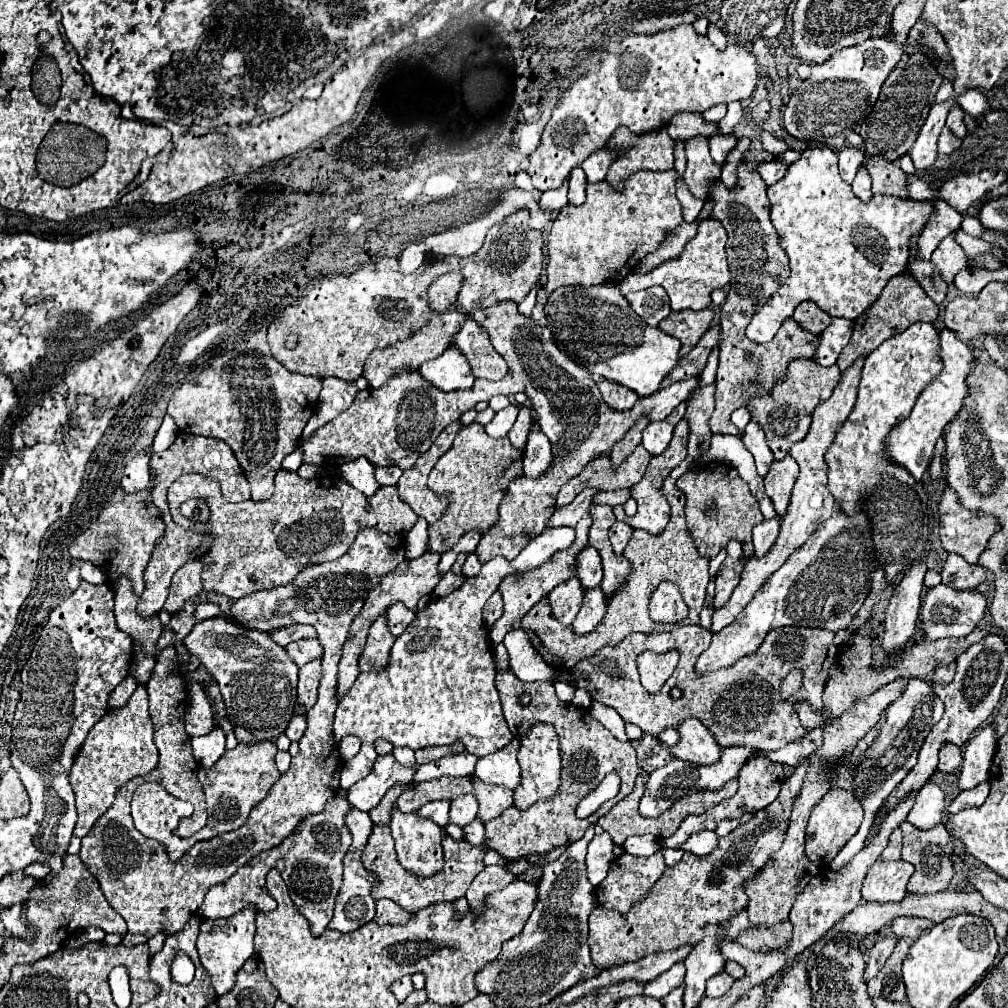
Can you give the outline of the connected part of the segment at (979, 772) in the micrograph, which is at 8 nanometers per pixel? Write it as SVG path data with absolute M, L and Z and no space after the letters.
M988 724L964 748L964 762L958 778L960 790L974 788L990 778L994 750L996 750L996 730L994 724Z

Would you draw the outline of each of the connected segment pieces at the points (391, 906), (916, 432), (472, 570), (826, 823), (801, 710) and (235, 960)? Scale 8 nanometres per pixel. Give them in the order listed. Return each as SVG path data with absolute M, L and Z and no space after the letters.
M382 898L382 900L376 902L376 916L374 916L374 920L378 924L400 924L400 926L404 926L410 920L410 916L412 916L410 912L406 912L404 908L394 904L392 900Z
M946 328L940 330L940 340L942 340L942 360L944 360L944 370L938 376L938 380L934 380L918 398L918 402L914 404L914 410L910 412L910 416L896 424L894 430L888 436L888 454L890 460L894 460L896 464L902 464L904 468L910 470L910 474L920 480L922 474L926 472L926 468L932 464L934 460L934 446L938 442L938 438L944 436L950 420L954 420L954 416L962 410L962 404L966 400L966 396L970 396L970 386L966 384L970 372L976 366L976 348L970 346L970 342L960 340L956 336L956 332L950 332Z
M470 554L466 558L466 562L464 562L462 572L464 572L464 576L476 576L480 572L480 568L482 568L482 562L478 560L478 556L476 554Z
M832 788L812 808L806 828L806 856L818 866L828 866L832 858L838 854L838 850L858 832L860 822L862 822L862 804L858 804L858 798L848 790Z
M800 702L800 704L796 706L796 710L798 710L800 722L802 722L802 726L804 726L806 730L816 728L816 726L820 724L820 720L822 720L822 714L816 714L816 712L814 712L808 704L804 704L804 702Z
M246 908L226 920L202 920L200 926L200 936L198 936L198 954L202 966L208 970L212 976L212 986L218 996L230 992L234 988L234 980L242 964L254 954L254 932L256 932L256 922L254 922L254 908Z

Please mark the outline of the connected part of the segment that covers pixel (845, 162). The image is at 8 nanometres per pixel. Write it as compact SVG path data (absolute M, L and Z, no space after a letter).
M844 146L840 150L840 176L844 182L852 182L864 159L864 153L860 148Z

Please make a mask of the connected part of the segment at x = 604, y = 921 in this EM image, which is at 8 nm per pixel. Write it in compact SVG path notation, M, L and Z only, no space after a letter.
M802 760L790 778L782 782L778 798L766 808L758 810L752 820L740 824L728 836L722 836L718 848L708 856L696 856L686 852L686 856L674 866L666 868L662 878L650 888L650 892L636 904L630 912L618 914L602 908L594 908L590 914L588 944L592 960L598 968L610 968L616 964L636 962L648 954L668 952L684 944L696 944L702 938L704 924L726 922L732 912L748 906L744 884L752 880L766 860L778 852L785 838L790 818L790 808L798 798L804 784L806 768L810 760Z

